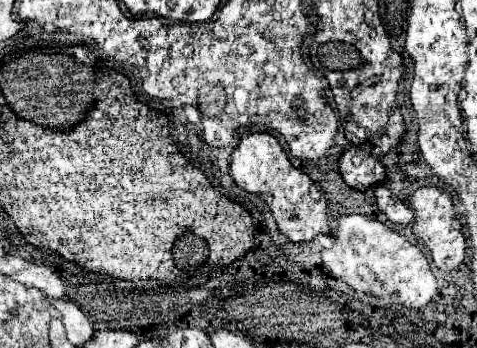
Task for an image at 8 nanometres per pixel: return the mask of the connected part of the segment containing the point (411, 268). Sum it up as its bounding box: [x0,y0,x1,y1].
[322,215,438,307]

